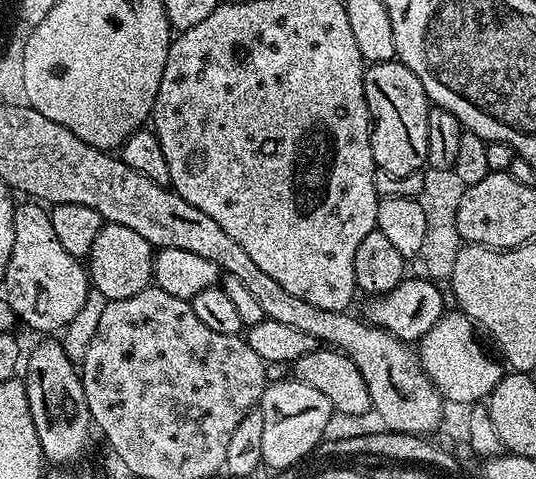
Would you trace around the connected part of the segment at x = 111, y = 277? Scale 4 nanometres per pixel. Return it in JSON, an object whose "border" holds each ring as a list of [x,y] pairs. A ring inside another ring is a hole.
{"border":[[[105,223],[98,230],[98,238],[94,238],[94,246],[90,246],[90,254],[86,257],[86,271],[91,287],[101,292],[105,300],[121,300],[134,298],[143,288],[153,283],[152,261],[154,249],[142,234],[137,234],[121,224]]]}

